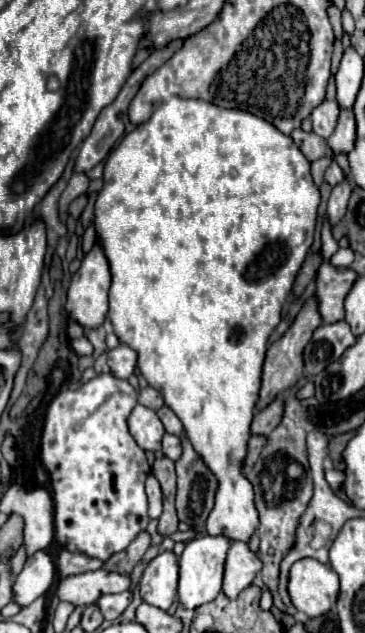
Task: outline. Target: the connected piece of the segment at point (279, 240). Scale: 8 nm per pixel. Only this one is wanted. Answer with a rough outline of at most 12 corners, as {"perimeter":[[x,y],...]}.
{"perimeter":[[168,99],[104,163],[120,343],[258,529],[240,461],[320,190]]}

